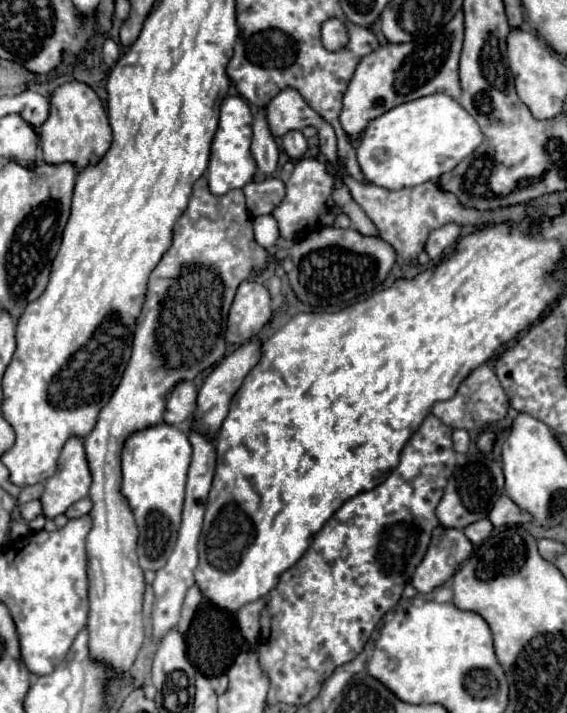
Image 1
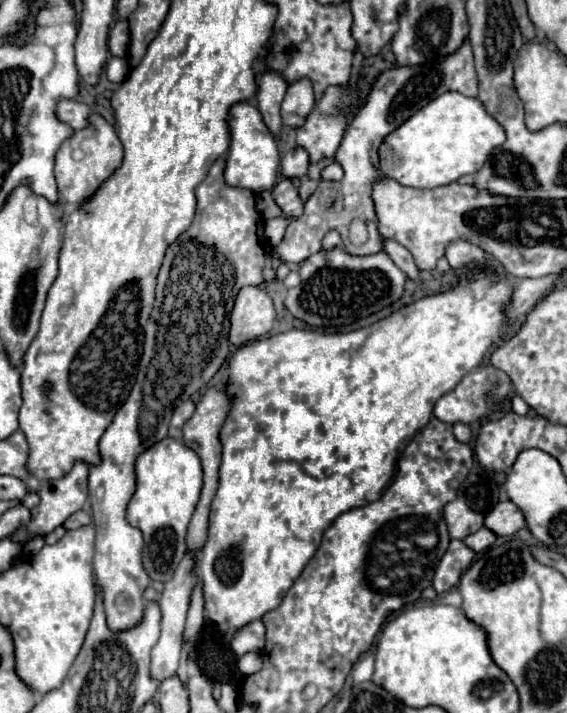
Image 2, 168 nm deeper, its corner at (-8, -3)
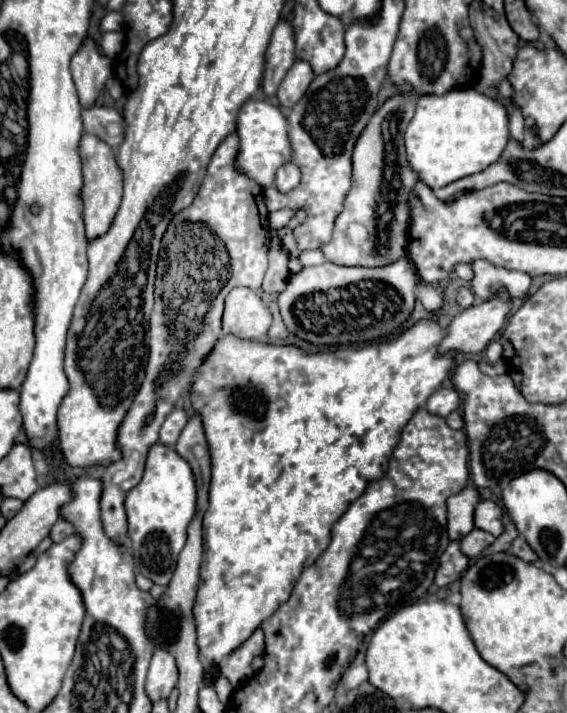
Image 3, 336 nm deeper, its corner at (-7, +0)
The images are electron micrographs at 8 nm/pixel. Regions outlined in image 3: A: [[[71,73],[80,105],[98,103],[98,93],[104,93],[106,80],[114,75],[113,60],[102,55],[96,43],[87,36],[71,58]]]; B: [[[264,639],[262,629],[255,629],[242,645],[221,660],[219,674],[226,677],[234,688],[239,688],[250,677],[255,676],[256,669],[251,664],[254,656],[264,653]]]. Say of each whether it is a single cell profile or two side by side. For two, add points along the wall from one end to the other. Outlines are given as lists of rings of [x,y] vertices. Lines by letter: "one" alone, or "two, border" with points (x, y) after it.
A: one
B: one

